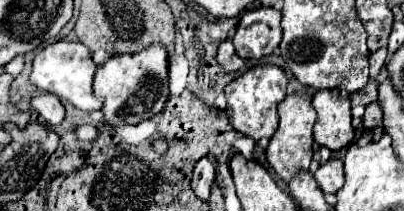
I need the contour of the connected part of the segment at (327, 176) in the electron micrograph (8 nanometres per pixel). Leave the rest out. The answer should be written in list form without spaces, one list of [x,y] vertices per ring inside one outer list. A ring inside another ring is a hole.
[[[329,159],[315,171],[315,179],[325,193],[337,193],[345,183],[345,171],[341,159]]]

